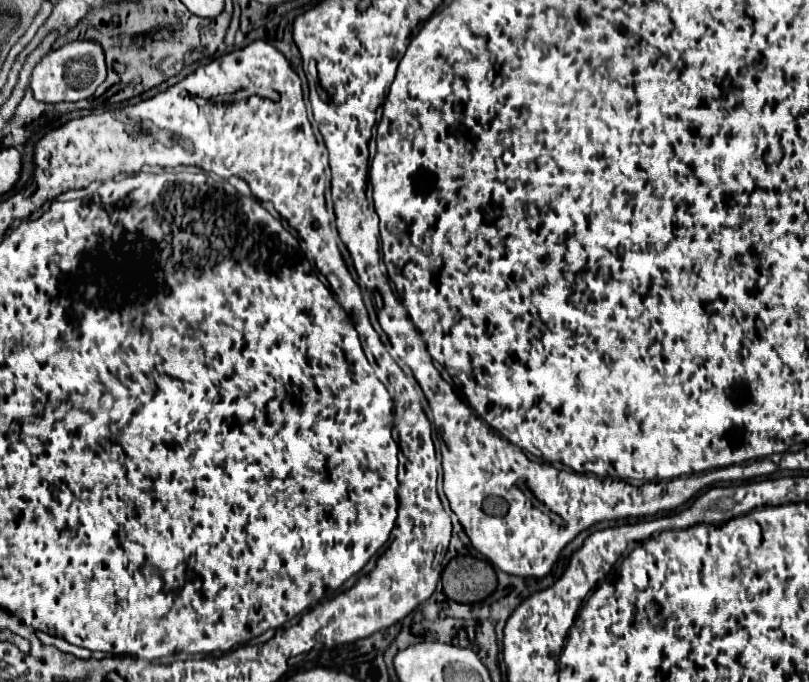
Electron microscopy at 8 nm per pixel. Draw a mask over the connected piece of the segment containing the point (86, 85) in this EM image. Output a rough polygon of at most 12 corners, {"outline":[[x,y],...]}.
{"outline":[[96,42],[48,52],[30,88],[38,102],[90,98],[106,78]]}

